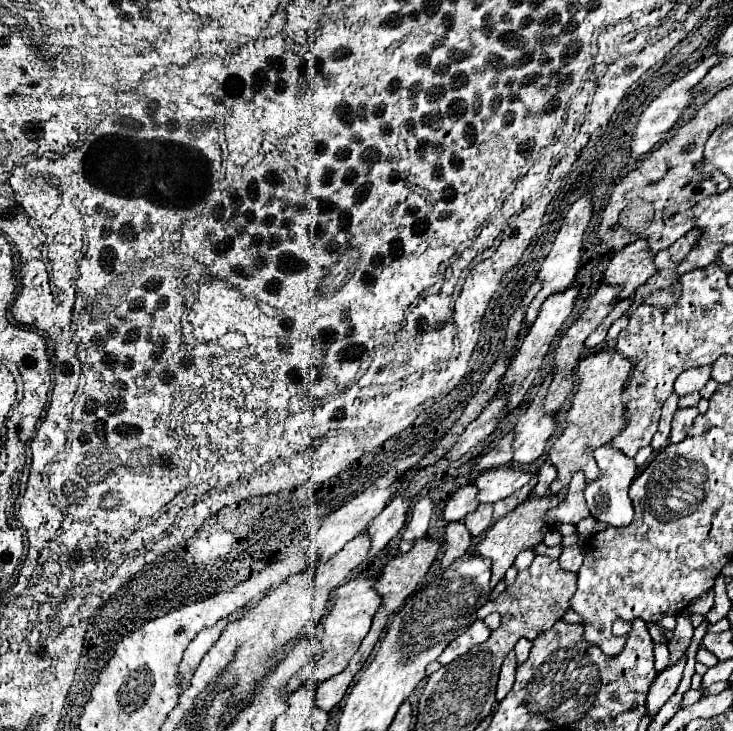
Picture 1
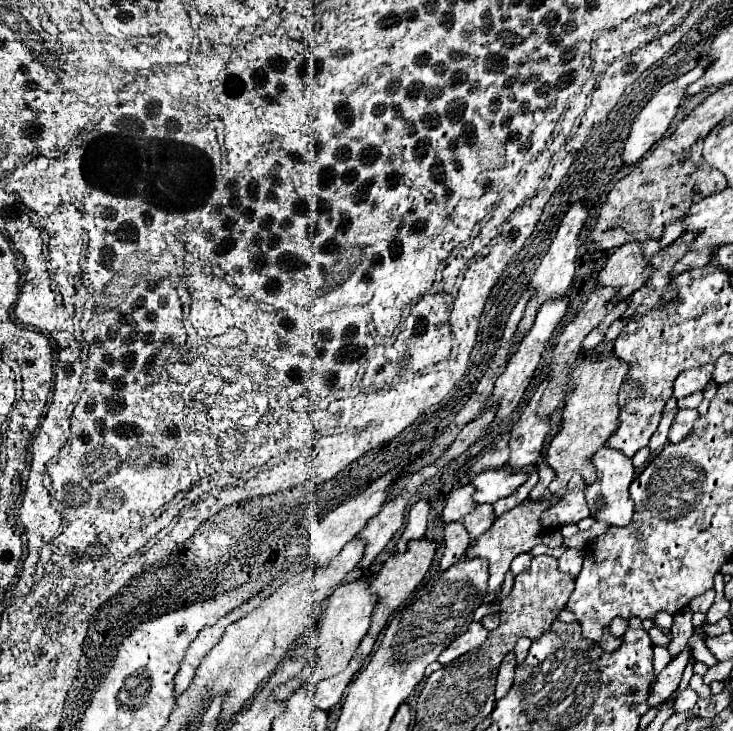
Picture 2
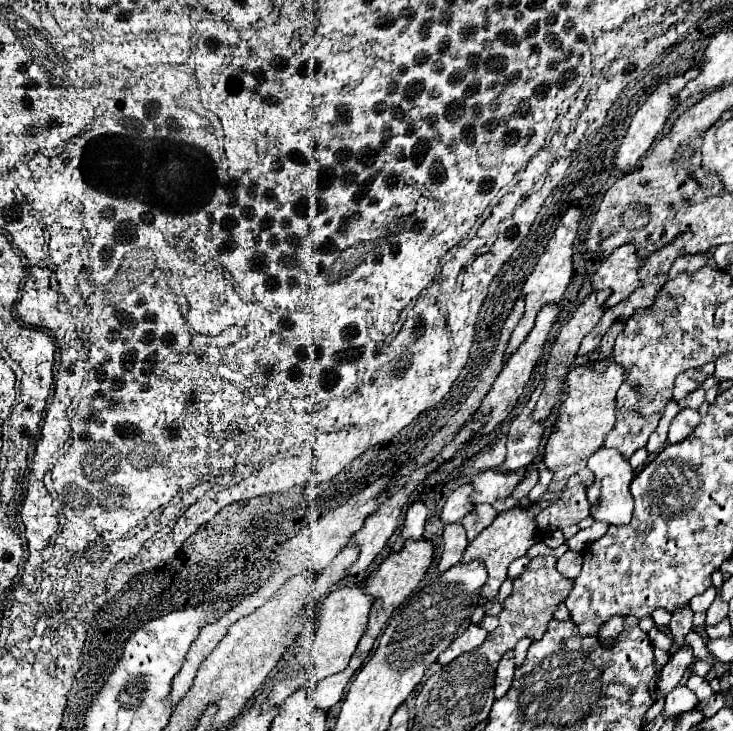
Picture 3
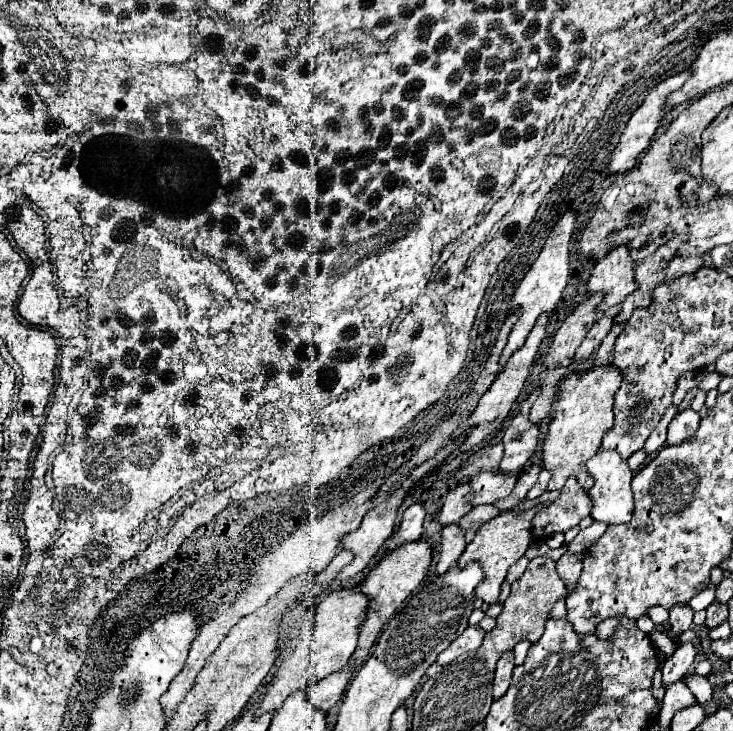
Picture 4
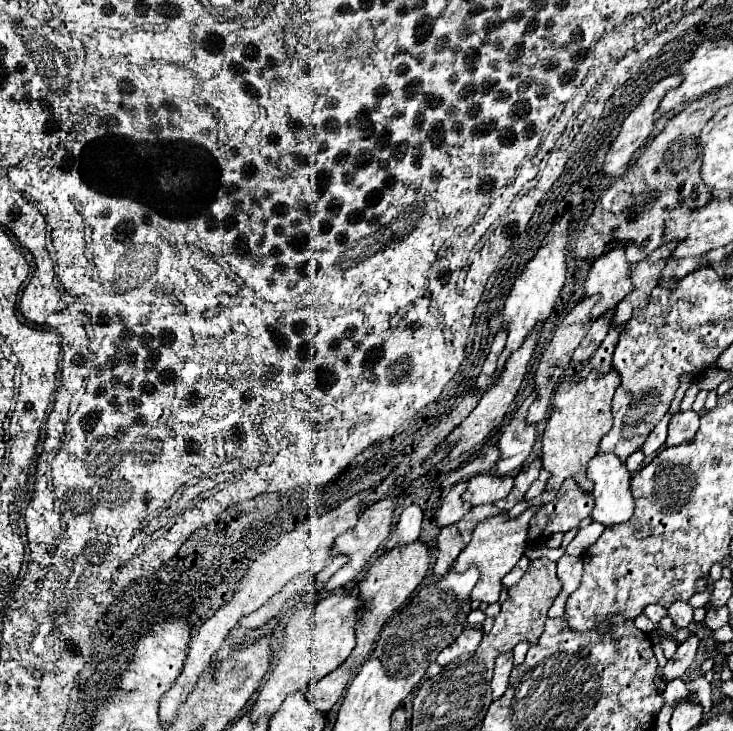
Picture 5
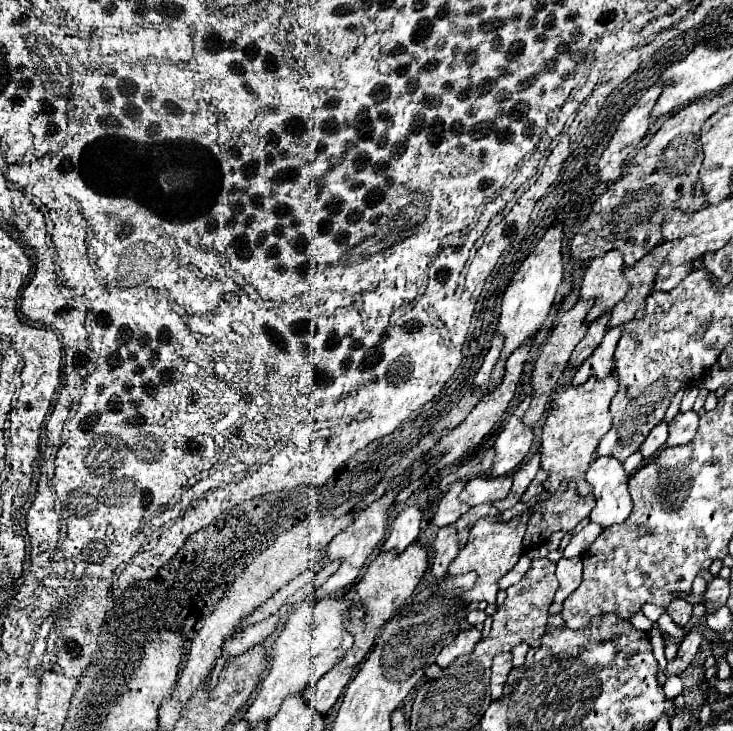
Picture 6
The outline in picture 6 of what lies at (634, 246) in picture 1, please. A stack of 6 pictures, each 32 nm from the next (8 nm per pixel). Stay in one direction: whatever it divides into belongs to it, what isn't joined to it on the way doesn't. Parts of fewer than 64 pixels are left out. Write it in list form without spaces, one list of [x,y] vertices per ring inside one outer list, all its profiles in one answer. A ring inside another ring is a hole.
[[[610,250],[602,258],[594,258],[590,262],[580,288],[580,298],[596,298],[596,304],[588,312],[586,322],[592,322],[598,316],[610,312],[626,296],[630,284],[626,284],[624,272],[626,264],[620,250]]]

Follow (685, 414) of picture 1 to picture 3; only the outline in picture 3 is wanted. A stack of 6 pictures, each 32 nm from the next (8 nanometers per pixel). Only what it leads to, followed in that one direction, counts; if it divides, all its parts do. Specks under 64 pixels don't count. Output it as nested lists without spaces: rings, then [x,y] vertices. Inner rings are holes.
[[[690,408],[680,410],[680,412],[676,414],[676,418],[672,420],[672,424],[670,424],[668,442],[670,442],[670,444],[678,444],[678,442],[682,442],[684,438],[688,438],[688,436],[694,432],[698,420],[700,420],[698,410],[690,410]]]

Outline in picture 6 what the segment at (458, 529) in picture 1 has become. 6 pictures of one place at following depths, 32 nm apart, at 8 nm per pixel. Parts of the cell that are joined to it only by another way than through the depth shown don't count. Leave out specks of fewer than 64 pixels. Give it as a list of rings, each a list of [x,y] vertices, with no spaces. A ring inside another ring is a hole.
[[[454,526],[440,528],[440,532],[434,540],[434,550],[436,550],[436,556],[434,556],[434,564],[432,564],[430,572],[436,578],[444,578],[450,562],[458,556],[458,550],[460,550],[458,532]]]

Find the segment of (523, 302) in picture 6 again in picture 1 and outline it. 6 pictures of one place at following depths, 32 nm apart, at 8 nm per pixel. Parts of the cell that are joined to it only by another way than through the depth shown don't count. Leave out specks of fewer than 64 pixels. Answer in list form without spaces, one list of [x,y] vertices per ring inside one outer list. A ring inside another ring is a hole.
[[[586,194],[586,196],[582,196],[582,198],[578,198],[578,200],[574,202],[574,206],[570,208],[568,216],[564,218],[564,226],[560,228],[560,232],[558,232],[558,236],[556,236],[556,242],[554,242],[554,246],[552,246],[552,252],[548,254],[548,258],[546,258],[544,264],[542,264],[542,270],[538,272],[538,280],[542,282],[542,290],[536,294],[536,298],[532,300],[532,304],[530,304],[528,310],[526,310],[526,328],[534,324],[534,320],[536,320],[536,316],[538,316],[538,312],[540,312],[544,300],[546,300],[550,294],[554,294],[554,292],[564,290],[564,288],[574,280],[574,276],[576,276],[576,272],[578,272],[578,268],[580,268],[582,246],[584,246],[584,232],[586,232],[586,228],[588,228],[588,224],[590,224],[592,212],[594,212],[594,202],[592,202],[592,196]]]

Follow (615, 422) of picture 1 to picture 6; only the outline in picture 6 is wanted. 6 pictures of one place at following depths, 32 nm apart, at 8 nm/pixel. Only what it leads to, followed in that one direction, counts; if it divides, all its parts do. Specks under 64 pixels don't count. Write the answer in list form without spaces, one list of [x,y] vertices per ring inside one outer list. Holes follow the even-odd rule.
[[[610,374],[604,380],[590,376],[580,386],[564,386],[556,392],[552,406],[548,410],[548,418],[542,432],[542,468],[550,474],[544,482],[548,492],[554,492],[564,480],[574,480],[578,484],[578,492],[582,496],[592,494],[592,486],[586,482],[584,474],[588,464],[594,458],[600,438],[610,430],[612,416],[610,416],[610,400],[618,390],[616,374]]]

